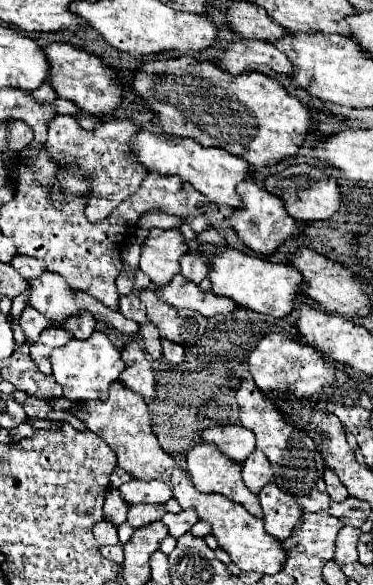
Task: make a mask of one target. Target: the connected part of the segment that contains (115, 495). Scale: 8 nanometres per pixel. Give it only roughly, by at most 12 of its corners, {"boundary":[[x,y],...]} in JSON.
{"boundary":[[108,489],[104,517],[112,525],[126,521],[128,503],[118,489]]}

